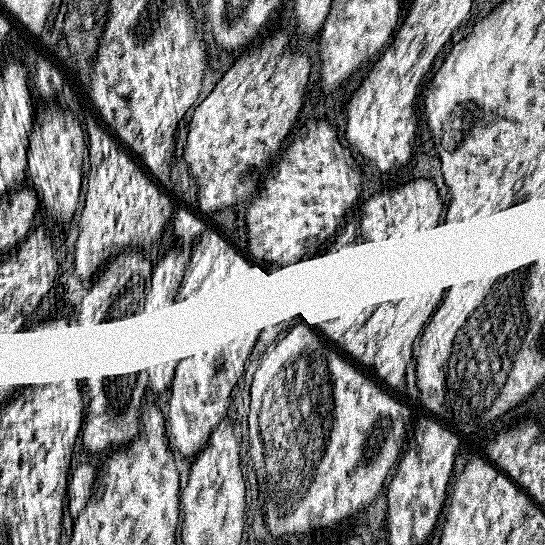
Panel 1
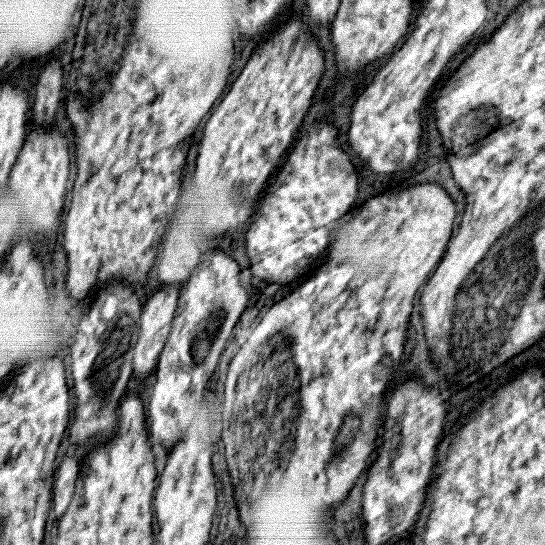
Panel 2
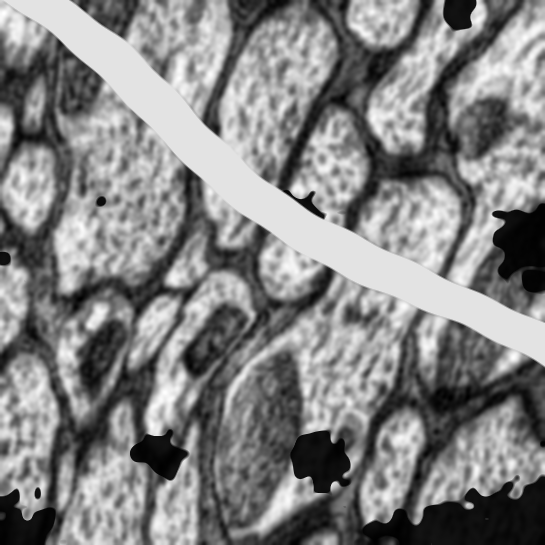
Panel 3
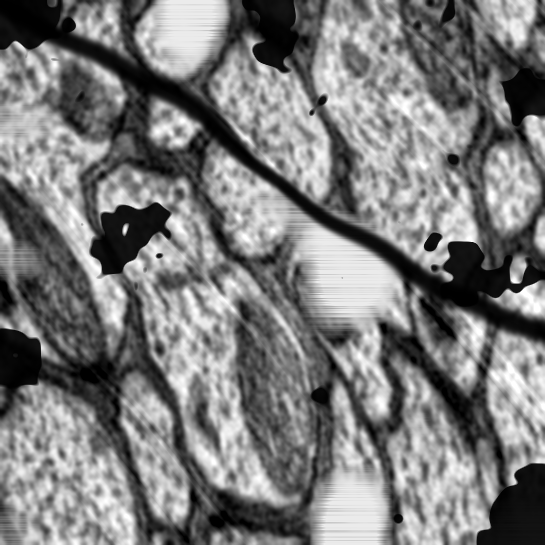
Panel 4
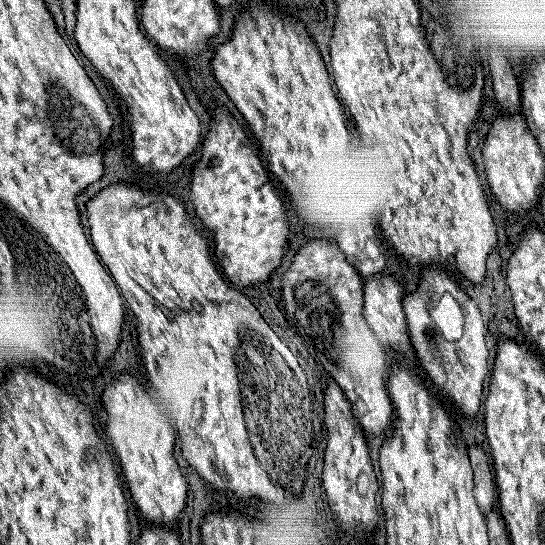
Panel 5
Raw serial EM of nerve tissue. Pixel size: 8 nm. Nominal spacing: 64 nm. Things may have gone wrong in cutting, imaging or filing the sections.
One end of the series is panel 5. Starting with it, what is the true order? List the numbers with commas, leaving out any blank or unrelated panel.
5, 4, 3, 2, 1

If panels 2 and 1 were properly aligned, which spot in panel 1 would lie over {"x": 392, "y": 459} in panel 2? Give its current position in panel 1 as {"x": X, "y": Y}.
{"x": 413, "y": 465}

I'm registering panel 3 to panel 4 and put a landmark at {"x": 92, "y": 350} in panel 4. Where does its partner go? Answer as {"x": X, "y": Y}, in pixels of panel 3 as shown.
{"x": 450, "y": 373}

